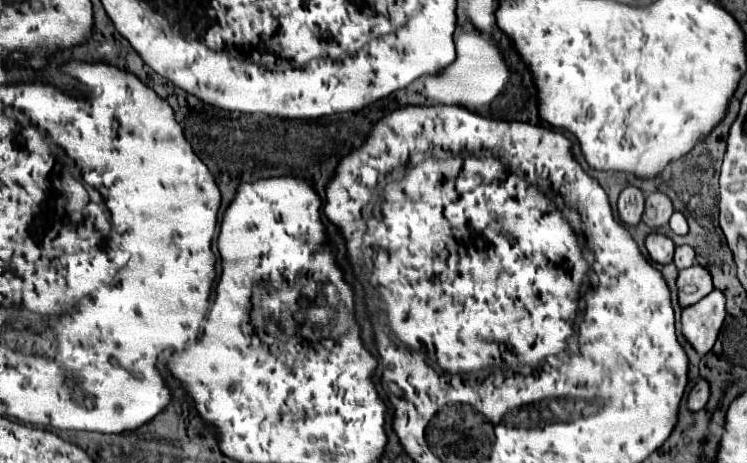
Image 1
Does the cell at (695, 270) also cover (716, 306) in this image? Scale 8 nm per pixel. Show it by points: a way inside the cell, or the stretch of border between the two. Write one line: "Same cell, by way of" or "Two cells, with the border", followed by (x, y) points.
Two cells, with the border (683, 308), (695, 305), (714, 289)

